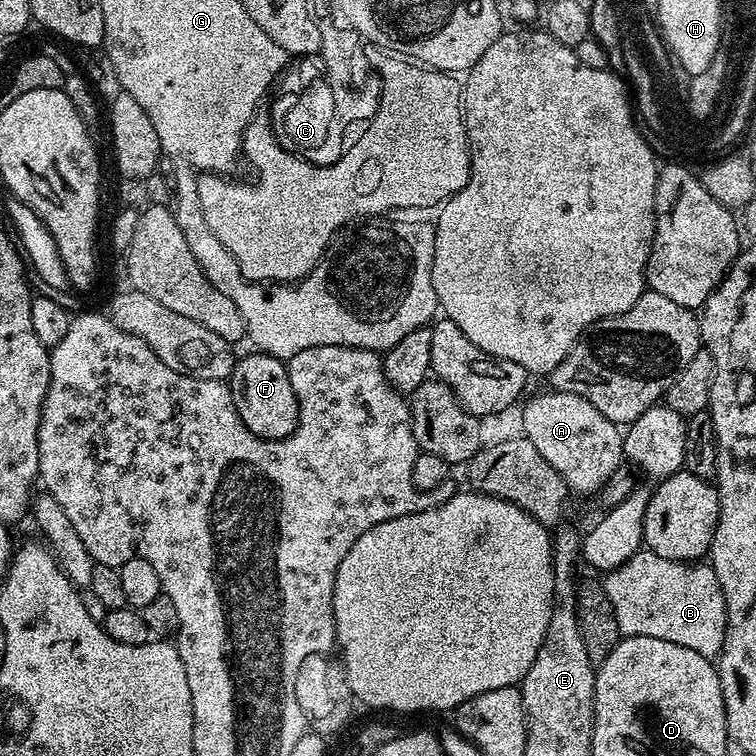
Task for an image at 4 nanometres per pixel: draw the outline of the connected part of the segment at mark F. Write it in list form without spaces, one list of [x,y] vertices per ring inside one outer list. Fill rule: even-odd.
[[[252,350],[249,356],[241,355],[230,377],[230,395],[236,407],[236,419],[249,437],[260,442],[271,442],[294,434],[300,407],[285,361],[259,350]]]

